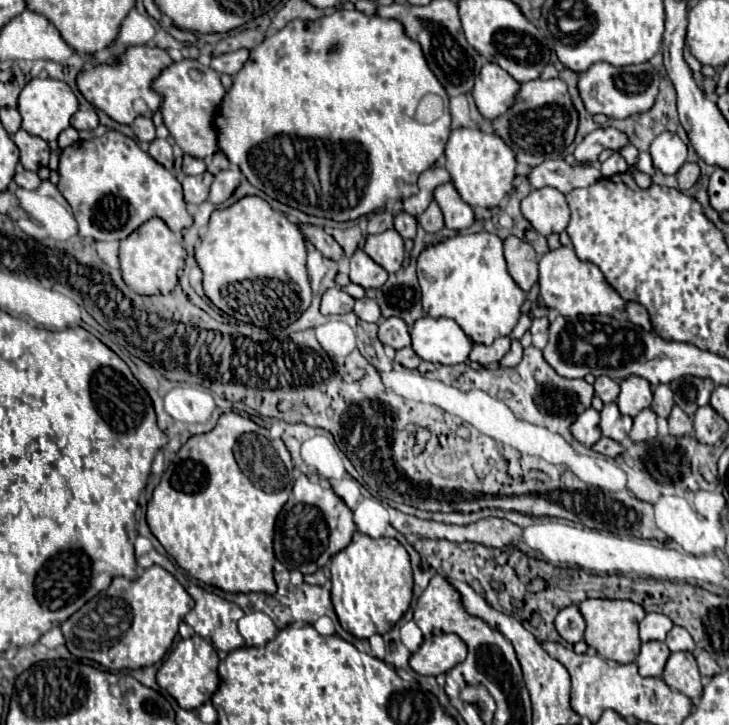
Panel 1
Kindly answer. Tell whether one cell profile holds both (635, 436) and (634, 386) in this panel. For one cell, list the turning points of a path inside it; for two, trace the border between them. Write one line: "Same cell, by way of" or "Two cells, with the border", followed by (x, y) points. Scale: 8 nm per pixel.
Two cells, with the border (633, 419), (640, 412), (642, 412), (642, 410), (645, 410), (646, 408), (650, 407)

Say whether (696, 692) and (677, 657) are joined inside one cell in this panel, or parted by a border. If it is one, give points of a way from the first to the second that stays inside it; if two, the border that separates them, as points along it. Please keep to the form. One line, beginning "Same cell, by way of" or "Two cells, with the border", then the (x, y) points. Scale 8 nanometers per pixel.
Same cell, by way of (692, 689)

